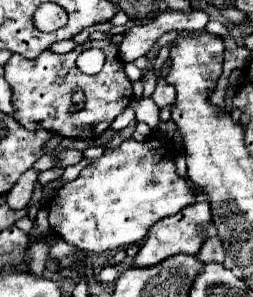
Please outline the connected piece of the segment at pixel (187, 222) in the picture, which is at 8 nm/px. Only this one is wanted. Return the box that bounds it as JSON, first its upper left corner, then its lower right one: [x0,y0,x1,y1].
[134,202,218,266]

